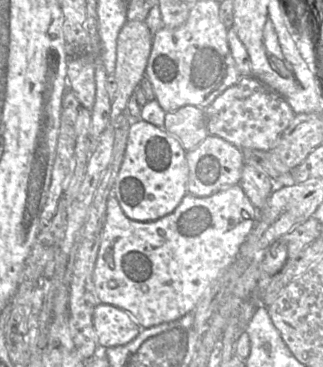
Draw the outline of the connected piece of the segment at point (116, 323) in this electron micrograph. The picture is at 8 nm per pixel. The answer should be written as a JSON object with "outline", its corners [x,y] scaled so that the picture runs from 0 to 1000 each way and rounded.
{"outline":[[[307,826],[291,842],[288,888],[310,954],[387,940],[437,899],[390,847],[322,826]]]}

